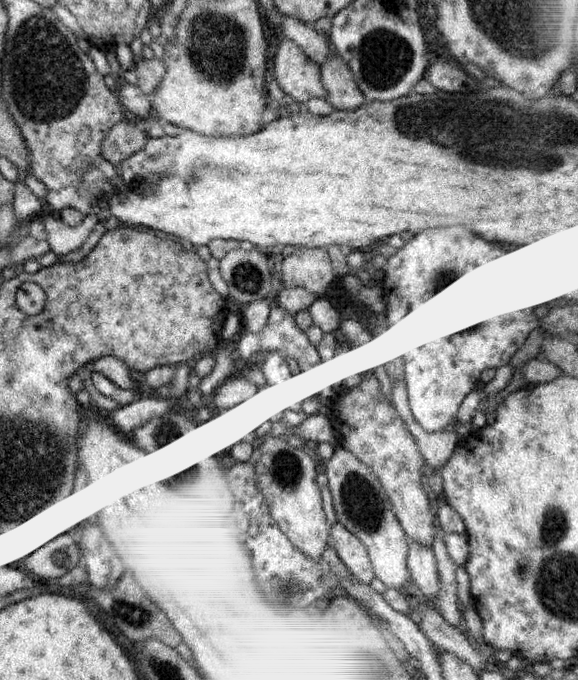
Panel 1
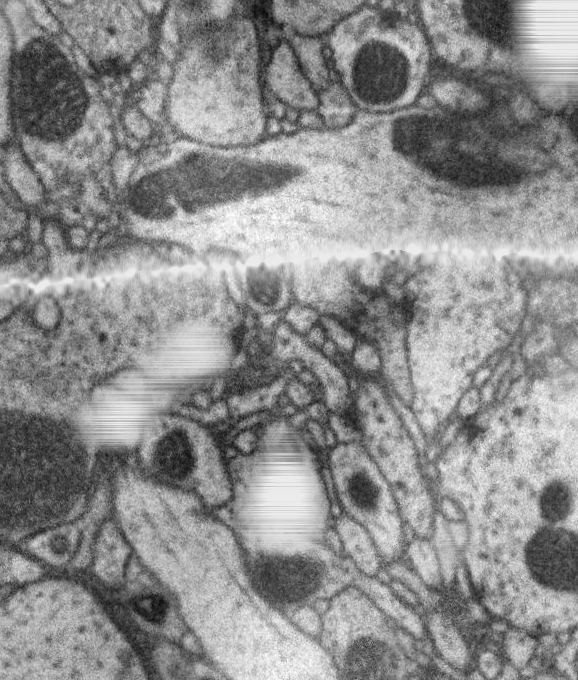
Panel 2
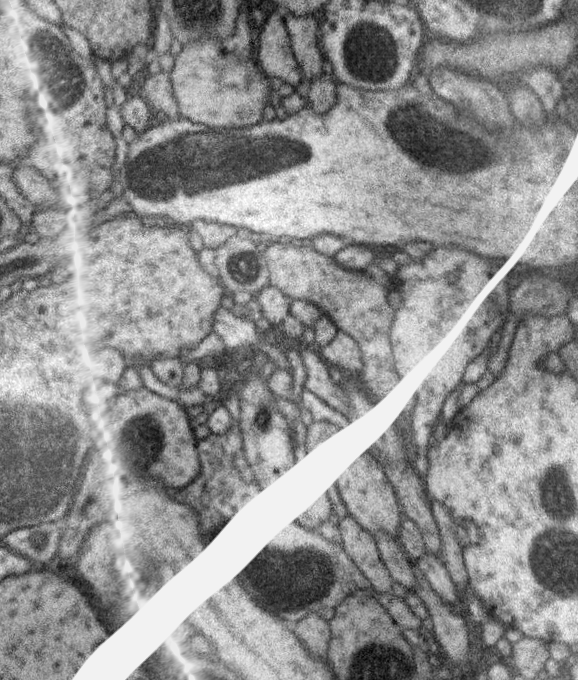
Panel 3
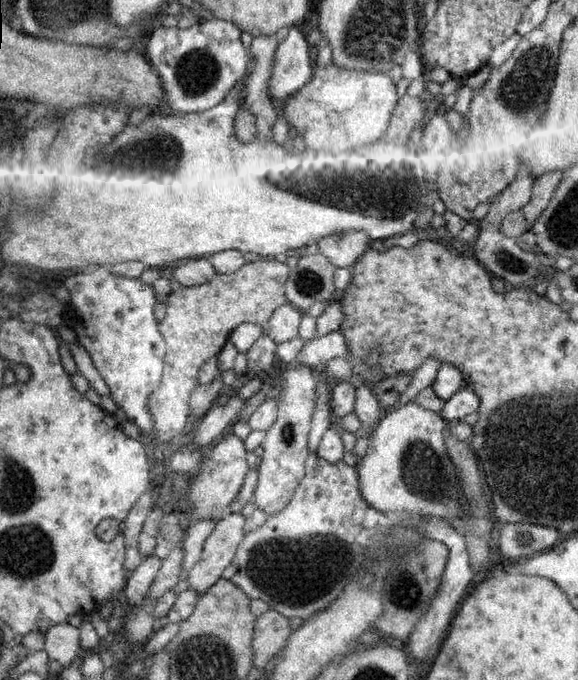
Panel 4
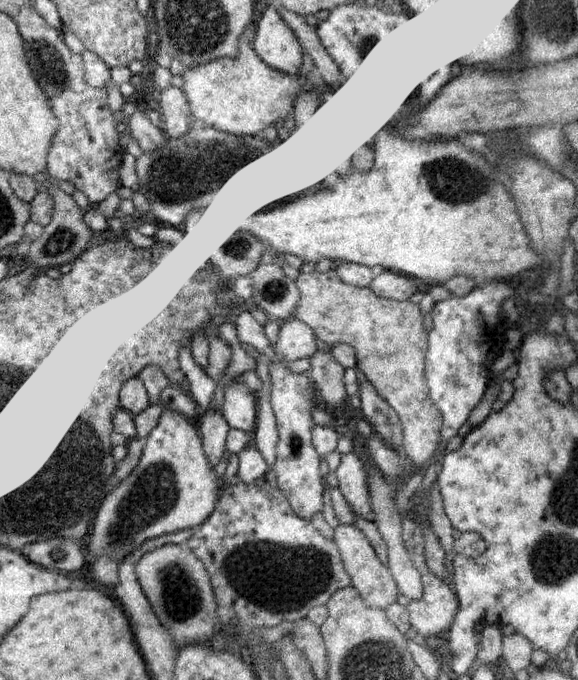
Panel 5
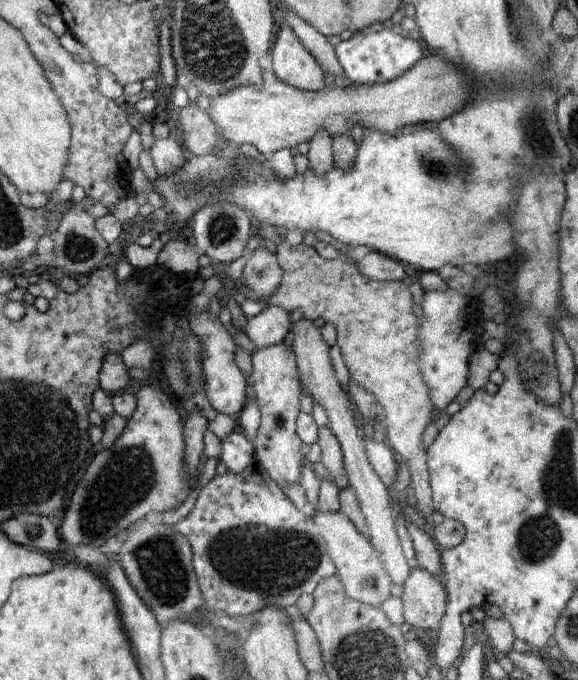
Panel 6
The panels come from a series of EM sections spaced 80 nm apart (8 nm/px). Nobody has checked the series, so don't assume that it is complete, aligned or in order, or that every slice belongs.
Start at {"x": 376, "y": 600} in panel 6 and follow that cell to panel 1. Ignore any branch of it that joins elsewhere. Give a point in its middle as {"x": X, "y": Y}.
{"x": 346, "y": 543}

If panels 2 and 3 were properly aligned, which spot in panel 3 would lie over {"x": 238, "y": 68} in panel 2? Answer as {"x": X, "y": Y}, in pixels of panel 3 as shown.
{"x": 230, "y": 48}

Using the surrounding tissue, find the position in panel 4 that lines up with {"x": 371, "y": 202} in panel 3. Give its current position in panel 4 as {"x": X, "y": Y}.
{"x": 182, "y": 220}

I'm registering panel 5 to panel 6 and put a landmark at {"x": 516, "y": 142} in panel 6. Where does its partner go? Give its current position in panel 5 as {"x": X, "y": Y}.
{"x": 530, "y": 157}

